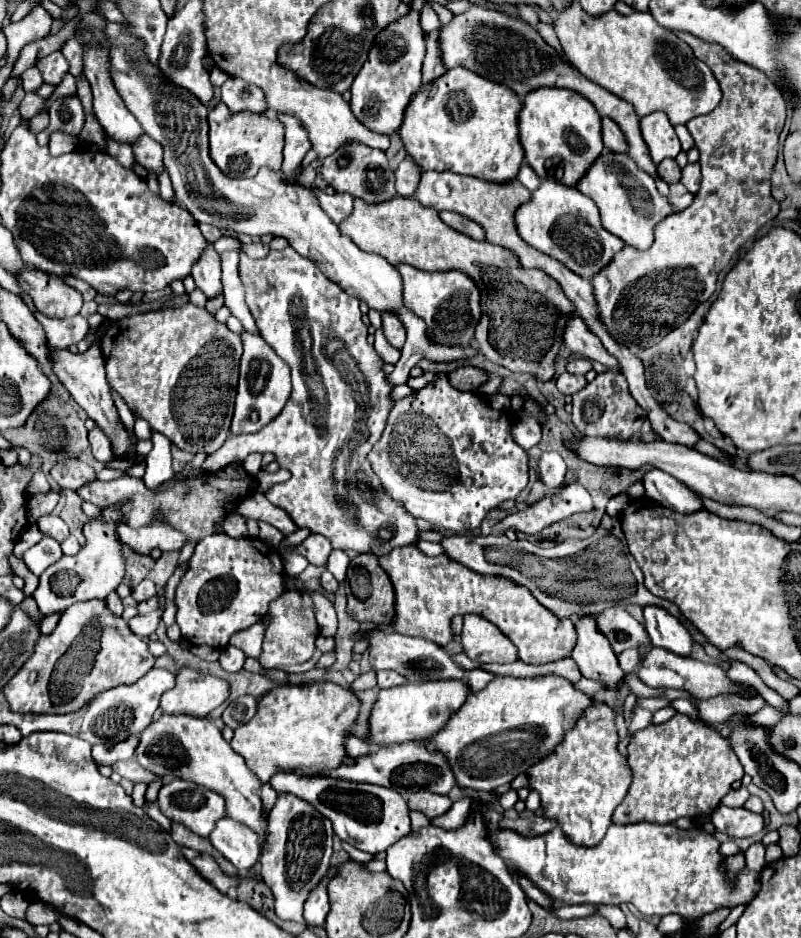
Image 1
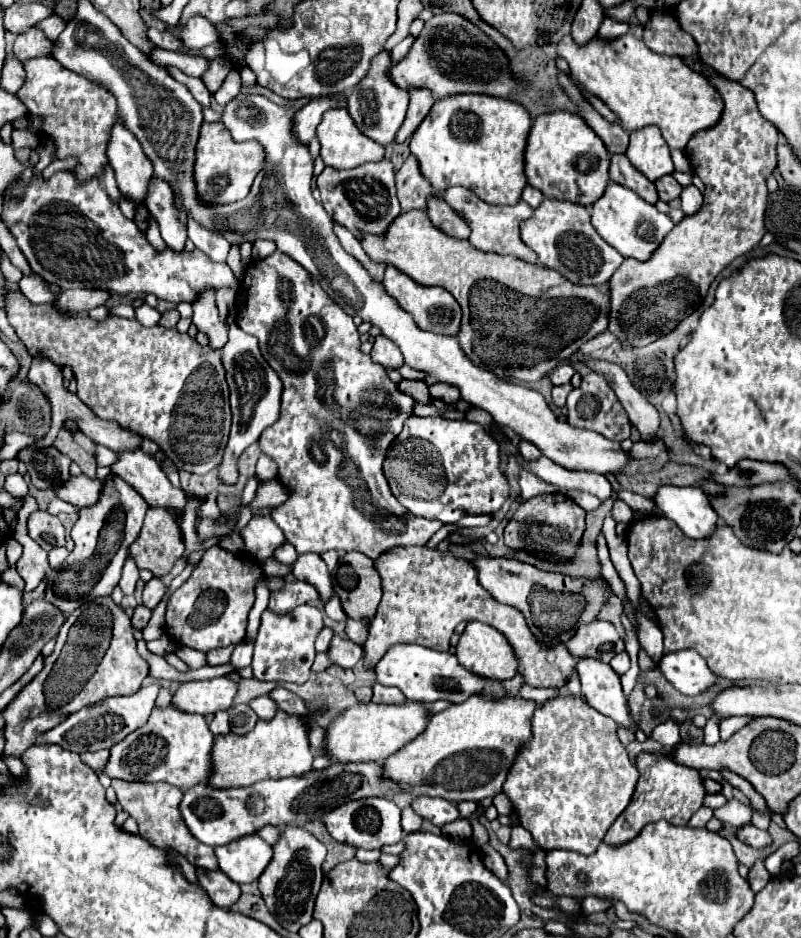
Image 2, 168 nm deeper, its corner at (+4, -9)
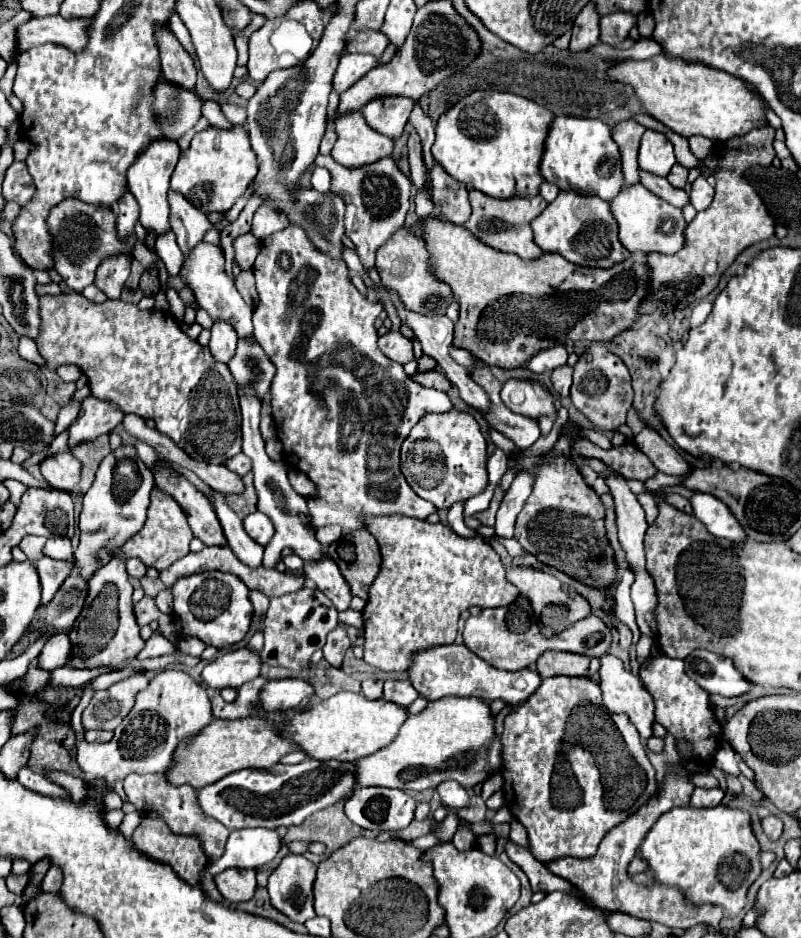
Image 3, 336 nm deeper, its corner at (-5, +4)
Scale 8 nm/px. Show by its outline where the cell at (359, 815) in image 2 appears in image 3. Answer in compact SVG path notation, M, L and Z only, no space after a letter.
M365 787L345 801L345 815L363 829L399 831L413 821L415 807L415 799L405 791Z

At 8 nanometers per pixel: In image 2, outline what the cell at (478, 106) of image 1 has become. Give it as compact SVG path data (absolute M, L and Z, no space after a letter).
M452 94L434 102L430 114L422 120L410 140L410 152L420 164L422 176L432 184L434 192L442 192L450 186L464 186L474 190L482 200L490 204L516 204L526 186L524 176L524 142L530 132L532 118L518 102L494 98L486 94Z

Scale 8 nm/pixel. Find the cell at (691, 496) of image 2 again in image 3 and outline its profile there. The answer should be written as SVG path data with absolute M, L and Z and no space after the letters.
M693 493L691 505L695 511L695 517L707 527L707 531L715 537L723 537L729 541L745 541L747 535L735 515L723 505L723 501L711 497L709 493Z

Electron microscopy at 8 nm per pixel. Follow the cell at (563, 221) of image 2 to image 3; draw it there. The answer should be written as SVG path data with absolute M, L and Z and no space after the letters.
M561 191L553 203L531 223L535 243L545 253L559 253L567 261L581 267L611 267L625 261L631 253L619 245L617 221L611 205L599 197L579 195L575 191Z

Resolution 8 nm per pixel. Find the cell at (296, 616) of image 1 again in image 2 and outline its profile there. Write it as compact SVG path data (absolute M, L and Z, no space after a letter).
M300 604L286 614L276 614L272 610L264 610L262 624L258 630L258 638L254 642L254 676L258 680L274 680L274 682L296 682L304 684L310 674L310 666L314 662L316 650L314 640L322 630L322 614L312 604Z

